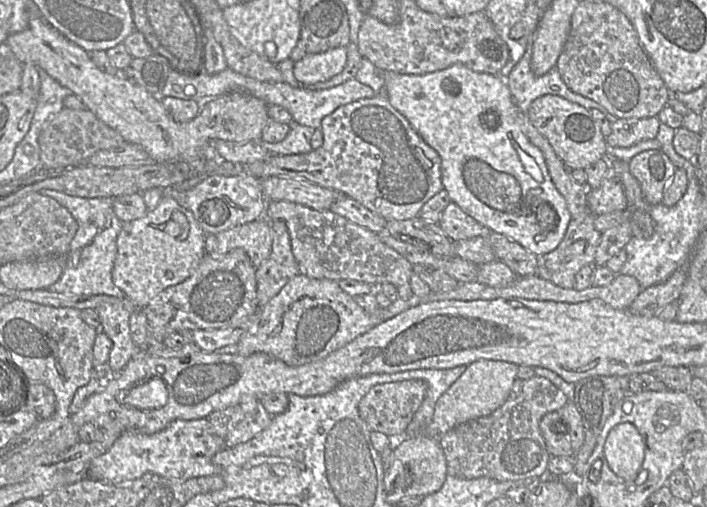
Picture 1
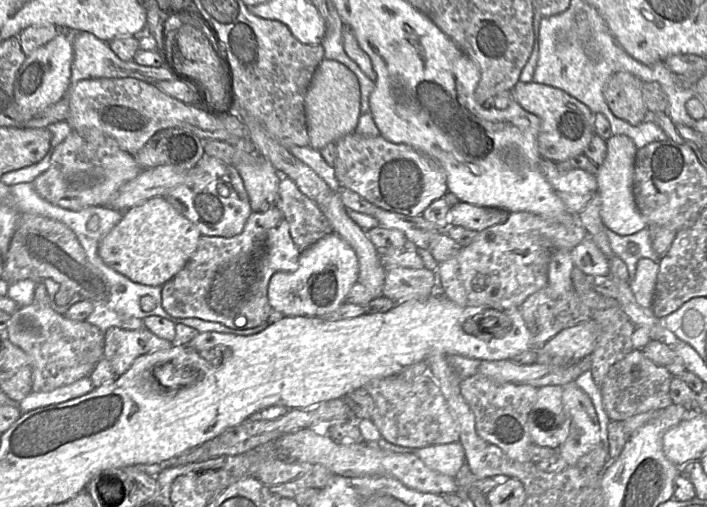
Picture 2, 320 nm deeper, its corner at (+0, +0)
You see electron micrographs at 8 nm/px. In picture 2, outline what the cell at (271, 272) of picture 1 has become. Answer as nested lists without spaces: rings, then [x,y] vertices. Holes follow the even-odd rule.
[[[282,176],[280,179],[276,194],[276,206],[287,220],[291,238],[300,253],[332,232],[328,220],[318,205],[304,195],[297,185],[288,177]]]

